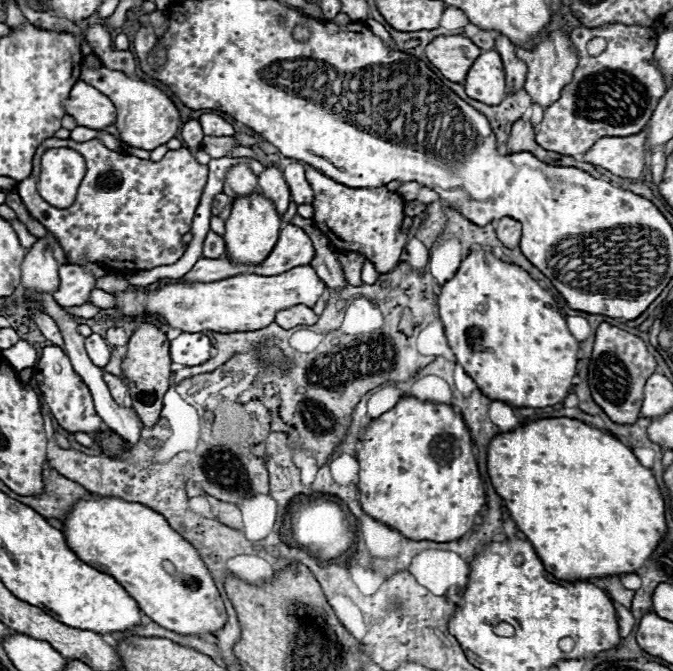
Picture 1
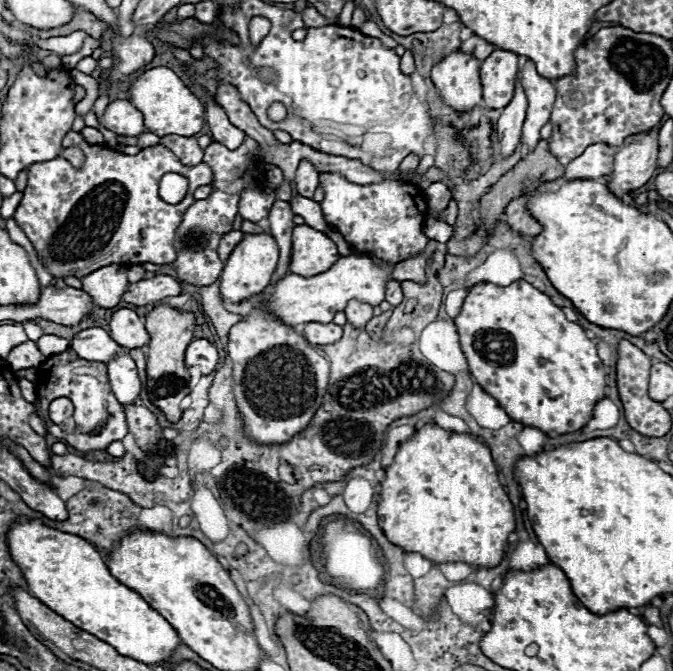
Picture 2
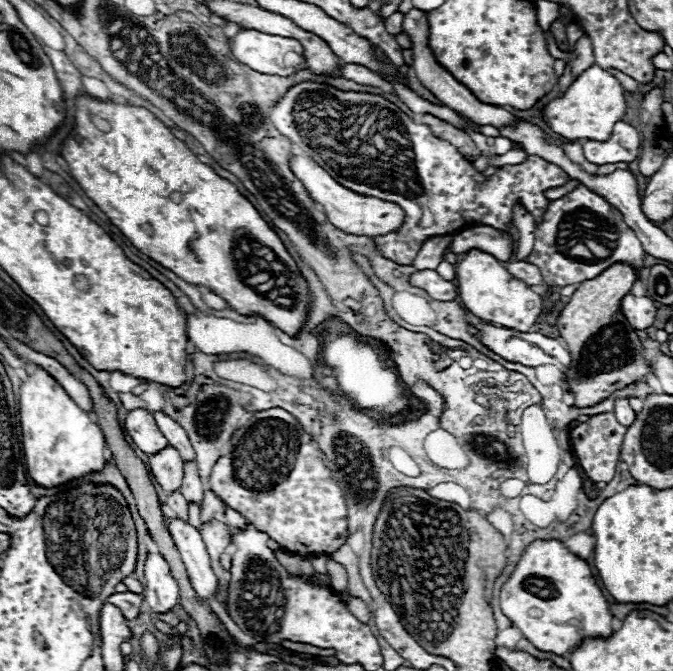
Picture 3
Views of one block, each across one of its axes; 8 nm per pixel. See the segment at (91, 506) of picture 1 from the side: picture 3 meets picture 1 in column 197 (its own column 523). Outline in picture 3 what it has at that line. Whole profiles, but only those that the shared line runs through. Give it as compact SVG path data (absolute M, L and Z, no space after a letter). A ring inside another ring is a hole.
M534 540L522 552L514 572L500 588L504 616L544 652L568 654L584 636L612 634L612 614L586 560L568 552L558 540Z

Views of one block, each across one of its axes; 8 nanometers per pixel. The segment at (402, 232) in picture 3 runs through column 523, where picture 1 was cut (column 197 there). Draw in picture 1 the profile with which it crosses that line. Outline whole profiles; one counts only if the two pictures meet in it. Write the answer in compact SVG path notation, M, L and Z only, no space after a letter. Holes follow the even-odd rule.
M48 138L44 140L36 154L34 160L40 160L44 150L52 146L64 146L80 152L86 162L86 176L78 188L78 196L70 208L54 208L46 200L42 200L36 192L32 176L24 178L18 182L16 190L22 196L22 202L26 204L28 212L46 226L50 234L54 234L66 252L68 260L74 264L82 262L116 262L122 272L134 272L136 270L152 270L156 266L168 266L174 264L182 258L186 252L186 246L182 244L182 236L190 232L192 228L192 218L196 212L196 206L200 202L202 190L206 186L206 176L208 176L208 166L200 166L188 148L180 150L170 150L160 162L152 160L140 160L136 156L124 156L118 152L108 150L98 138L92 142L72 142L72 140L58 140L58 138Z

